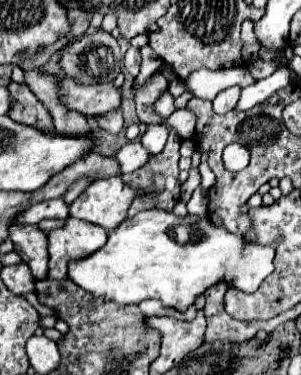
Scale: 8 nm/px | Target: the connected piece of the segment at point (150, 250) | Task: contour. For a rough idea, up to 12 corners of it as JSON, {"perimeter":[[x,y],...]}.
{"perimeter":[[156,208],[68,264],[94,298],[184,312],[220,280],[254,292],[274,246]]}

